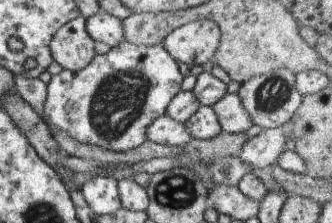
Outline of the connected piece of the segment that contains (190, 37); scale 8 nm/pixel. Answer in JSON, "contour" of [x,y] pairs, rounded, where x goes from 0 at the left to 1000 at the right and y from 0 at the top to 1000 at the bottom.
{"contour":[[[633,85],[587,94],[530,121],[491,179],[491,211],[521,265],[554,278],[572,305],[645,274],[666,184],[660,117]]]}

